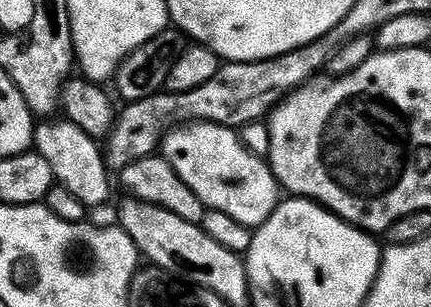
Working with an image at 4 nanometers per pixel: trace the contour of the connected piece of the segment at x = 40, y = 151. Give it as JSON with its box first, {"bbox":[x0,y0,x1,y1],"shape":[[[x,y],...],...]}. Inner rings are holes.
{"bbox":[33,118,111,209],"shape":[[[57,118],[36,124],[33,142],[37,154],[44,157],[47,165],[51,165],[54,180],[71,193],[75,193],[75,197],[79,197],[79,201],[87,209],[103,206],[109,199],[111,172],[105,166],[105,156],[98,140],[83,133],[83,129],[79,129],[79,125],[75,125],[69,119]],[[53,121],[54,123],[49,123]]]}

